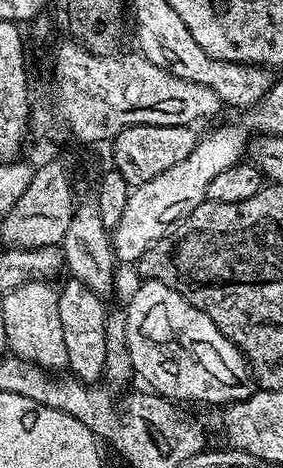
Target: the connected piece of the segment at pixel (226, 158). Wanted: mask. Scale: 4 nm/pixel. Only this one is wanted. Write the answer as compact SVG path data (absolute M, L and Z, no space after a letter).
M223 129L220 133L209 134L204 141L202 138L189 159L177 163L177 167L169 167L169 171L157 175L157 179L149 179L149 183L134 186L128 192L121 219L109 237L116 258L123 263L138 262L139 256L164 240L178 221L186 222L192 211L208 200L207 189L226 169L243 160L242 143L229 130Z

